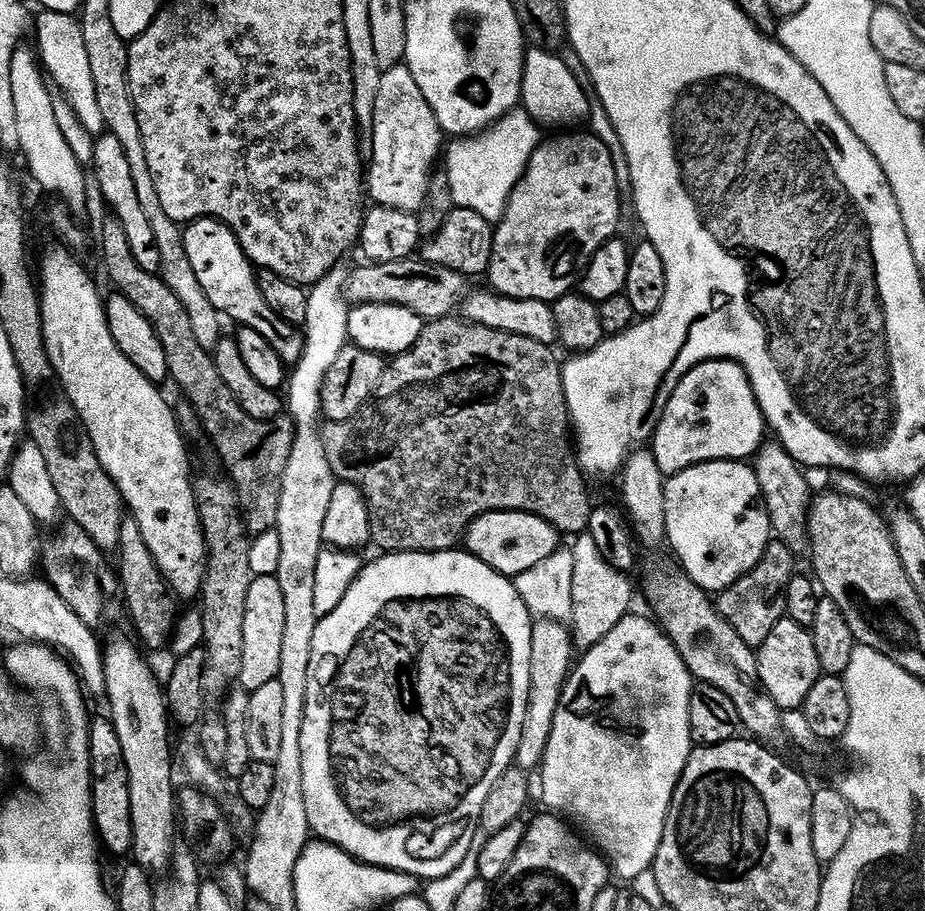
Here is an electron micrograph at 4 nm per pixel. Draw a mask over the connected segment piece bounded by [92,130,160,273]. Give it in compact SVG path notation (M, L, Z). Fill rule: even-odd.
M107 130L101 131L95 137L96 149L92 152L92 168L96 171L96 184L108 203L111 215L122 226L126 234L126 242L132 257L146 272L155 273L160 266L160 251L156 248L156 235L142 211L138 202L138 194L134 191L134 178L130 174L130 165L126 162L126 153L122 150L122 142L114 138L114 134Z

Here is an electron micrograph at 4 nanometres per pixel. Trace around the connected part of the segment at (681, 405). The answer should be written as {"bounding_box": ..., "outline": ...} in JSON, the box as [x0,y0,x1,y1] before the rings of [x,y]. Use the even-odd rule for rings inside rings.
{"bounding_box":[650,360,766,474],"outline":[[[704,360],[671,385],[650,436],[650,451],[661,471],[671,474],[703,460],[751,457],[765,439],[764,432],[766,421],[742,365],[735,360]]]}

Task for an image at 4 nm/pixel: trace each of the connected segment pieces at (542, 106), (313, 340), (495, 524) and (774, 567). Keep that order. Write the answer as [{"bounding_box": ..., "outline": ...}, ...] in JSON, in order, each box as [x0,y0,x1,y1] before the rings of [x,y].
[{"bounding_box":[520,46,590,130],"outline":[[[535,46],[535,47],[536,48],[529,47],[524,54],[524,69],[522,70],[522,82],[520,83],[520,104],[522,105],[522,108],[525,108],[525,110],[528,111],[529,114],[532,115],[533,118],[536,119],[538,123],[549,124],[550,127],[556,128],[552,130],[560,130],[560,129],[563,129],[565,126],[579,125],[579,124],[576,124],[579,122],[579,120],[585,119],[584,121],[587,121],[590,116],[590,111],[588,112],[589,93],[586,91],[586,88],[585,88],[586,93],[584,93],[584,88],[582,85],[580,85],[579,78],[576,77],[574,73],[572,73],[571,66],[568,65],[567,62],[564,61],[562,57],[560,57],[560,54],[557,54],[555,51],[549,50],[543,46]]]},{"bounding_box":[286,278,349,426],"outline":[[[325,278],[316,281],[311,285],[308,292],[308,309],[302,318],[302,332],[304,335],[304,351],[301,352],[299,360],[295,361],[293,370],[286,380],[286,389],[288,388],[289,396],[286,396],[286,408],[289,408],[291,419],[308,426],[312,419],[318,416],[320,412],[320,390],[324,382],[325,375],[329,368],[331,368],[334,358],[338,354],[338,350],[344,347],[348,340],[348,310],[349,303],[342,299],[342,288],[339,283],[335,284],[332,278]]]},{"bounding_box":[466,512,561,578],"outline":[[[484,512],[473,517],[470,524],[476,529],[466,544],[467,551],[509,578],[536,565],[543,565],[543,560],[555,550],[561,536],[550,522],[528,512]]]},{"bounding_box":[714,542,794,646],"outline":[[[775,542],[765,544],[760,561],[749,572],[741,574],[730,587],[720,589],[714,600],[720,616],[726,618],[726,622],[730,622],[734,630],[738,630],[738,638],[753,646],[759,646],[762,638],[770,634],[774,622],[783,620],[786,616],[784,610],[786,586],[794,574],[792,552],[788,549],[791,547],[787,543],[776,543],[780,544]]]}]

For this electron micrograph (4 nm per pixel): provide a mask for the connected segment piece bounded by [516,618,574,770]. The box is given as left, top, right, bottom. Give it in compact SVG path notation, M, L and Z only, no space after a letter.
M538 618L532 623L530 634L530 690L528 691L528 709L524 719L524 729L520 739L520 748L516 751L519 767L532 770L537 767L543 756L545 742L548 740L550 726L556 713L560 694L564 688L574 658L574 642L569 629L553 618Z

